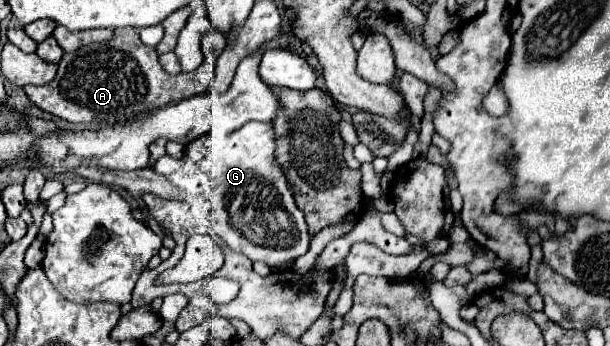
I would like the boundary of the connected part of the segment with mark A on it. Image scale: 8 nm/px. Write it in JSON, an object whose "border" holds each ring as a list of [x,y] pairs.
{"border":[[[134,27],[114,29],[114,39],[104,43],[92,43],[72,53],[64,53],[58,47],[56,39],[48,37],[46,41],[38,43],[36,55],[46,63],[58,63],[62,59],[56,77],[50,81],[50,85],[42,87],[26,85],[24,91],[30,97],[30,101],[38,105],[42,111],[72,123],[96,123],[96,125],[126,123],[128,119],[134,119],[144,111],[206,91],[206,87],[214,77],[216,59],[224,47],[226,47],[226,37],[212,27],[202,39],[202,53],[204,53],[202,65],[194,69],[194,73],[180,73],[170,77],[168,73],[162,71],[156,49],[144,45]]]}

